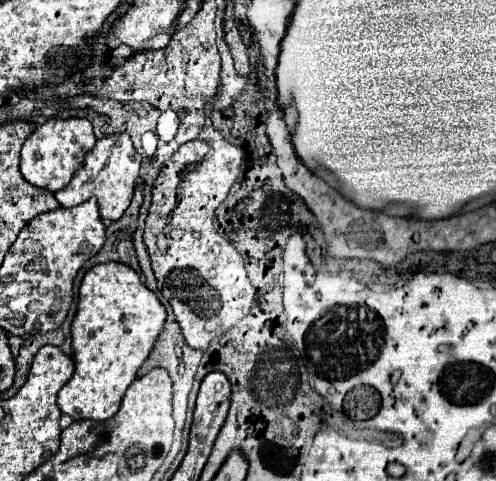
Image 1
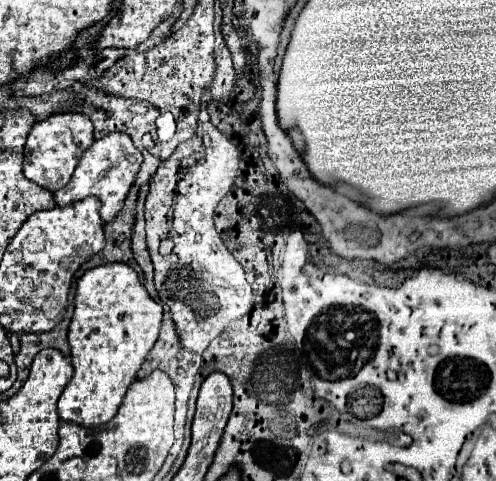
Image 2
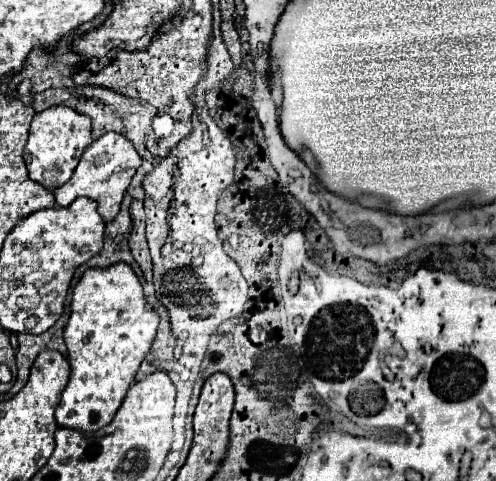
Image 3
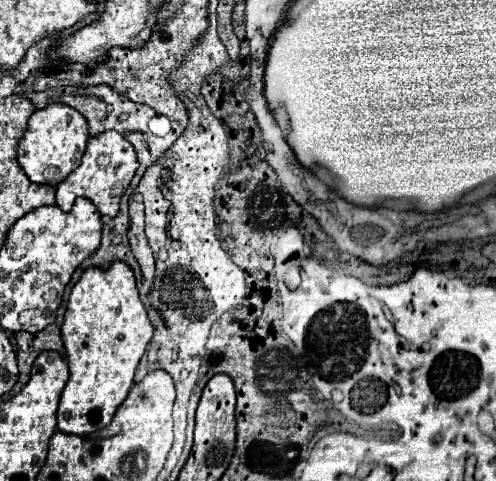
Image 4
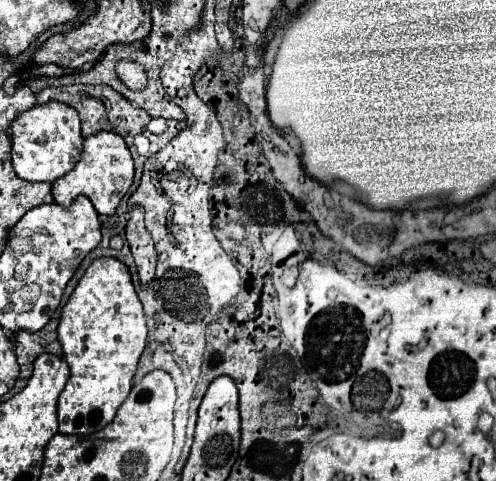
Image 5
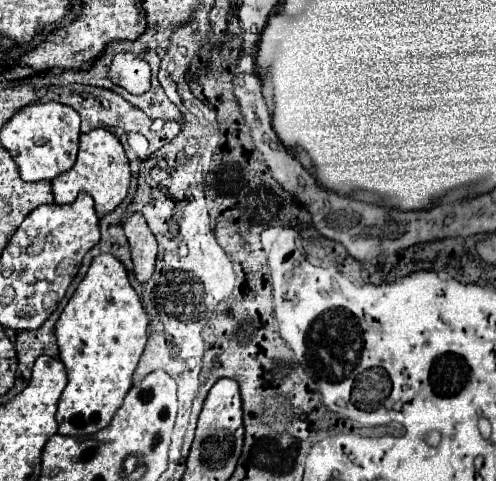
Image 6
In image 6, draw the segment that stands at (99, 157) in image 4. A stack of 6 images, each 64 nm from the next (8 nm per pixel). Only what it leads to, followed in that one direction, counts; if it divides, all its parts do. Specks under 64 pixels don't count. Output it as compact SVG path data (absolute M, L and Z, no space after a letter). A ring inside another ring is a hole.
M100 128L80 136L80 150L78 150L76 164L68 172L52 180L52 190L54 190L56 204L70 204L76 200L80 192L88 192L94 198L98 216L104 216L112 212L126 198L128 184L130 184L130 166L124 148L120 140L112 136L112 132Z

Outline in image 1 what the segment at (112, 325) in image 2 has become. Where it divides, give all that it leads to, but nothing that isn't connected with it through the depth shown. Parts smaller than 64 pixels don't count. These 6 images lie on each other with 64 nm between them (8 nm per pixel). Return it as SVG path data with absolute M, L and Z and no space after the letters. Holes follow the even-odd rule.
M106 262L106 264L98 264L94 268L90 268L82 282L80 282L80 292L78 292L78 310L76 310L76 316L74 316L74 322L72 322L72 350L74 350L74 364L76 364L76 370L74 370L74 376L68 380L68 384L58 392L58 408L62 414L68 414L72 420L94 420L94 422L102 422L102 420L108 420L112 418L118 408L120 408L120 402L122 402L122 396L126 392L126 388L132 384L132 380L136 378L136 372L138 368L144 364L144 360L148 358L158 334L162 332L162 326L164 326L164 320L166 320L166 310L164 306L160 304L160 300L156 298L156 294L152 290L148 290L142 282L140 282L140 276L128 268L126 264L112 264L112 262Z

